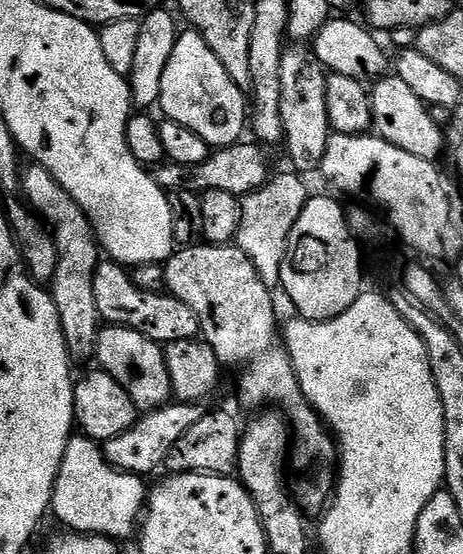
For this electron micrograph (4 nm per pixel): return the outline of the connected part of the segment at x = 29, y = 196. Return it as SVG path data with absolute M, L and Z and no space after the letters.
M31 164L31 167L23 170L21 194L26 205L43 219L47 229L55 237L57 268L49 283L49 293L61 316L67 351L76 363L90 363L95 357L101 329L97 296L94 292L95 270L101 261L101 247L95 231L91 229L87 214L75 203L73 196L69 196L69 192L65 192L65 188L57 184L57 180L44 166Z

